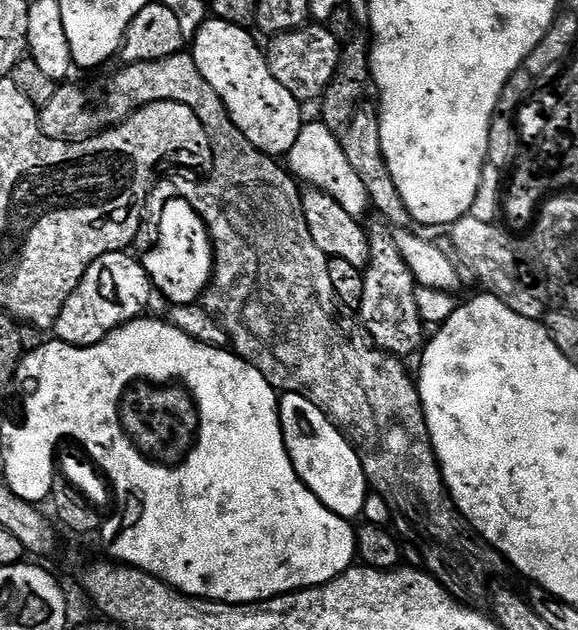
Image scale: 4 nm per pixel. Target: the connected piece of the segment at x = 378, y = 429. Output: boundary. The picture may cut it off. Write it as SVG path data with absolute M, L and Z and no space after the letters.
M191 54L130 63L121 68L109 77L101 103L91 103L87 93L73 81L57 86L54 97L38 108L42 133L51 139L87 139L89 135L119 123L122 117L131 115L138 108L158 101L178 101L194 109L194 117L202 121L202 129L206 129L206 137L210 137L212 146L212 170L196 181L200 183L194 184L192 192L186 195L212 238L212 282L204 290L203 307L219 319L235 354L254 365L254 369L258 369L277 392L293 391L305 395L326 412L352 442L352 448L362 461L369 488L388 502L392 510L391 522L396 523L395 534L401 540L409 539L416 546L417 553L424 558L423 566L428 574L434 576L454 598L472 601L475 595L483 593L484 583L472 560L472 543L464 536L466 524L454 505L440 472L440 463L436 460L417 380L408 376L403 358L376 346L363 323L341 304L334 293L329 258L318 249L314 237L310 237L310 228L306 226L301 184L281 164L280 168L273 156L262 153L246 141L242 129L234 125L222 97L218 97L210 81L202 77Z

